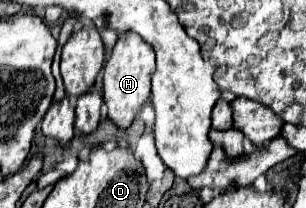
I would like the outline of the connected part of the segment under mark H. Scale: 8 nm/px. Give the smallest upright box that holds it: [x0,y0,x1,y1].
[102,32,154,128]

